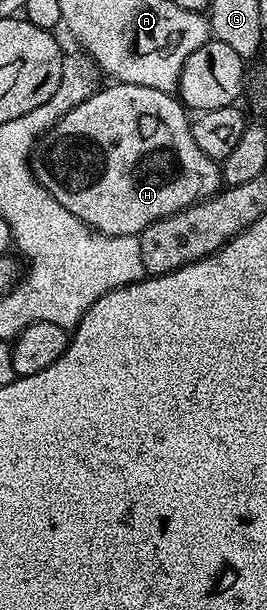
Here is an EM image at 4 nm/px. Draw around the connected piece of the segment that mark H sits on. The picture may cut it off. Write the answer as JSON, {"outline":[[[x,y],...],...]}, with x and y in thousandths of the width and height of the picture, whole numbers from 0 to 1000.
{"outline":[[[416,134],[404,139],[258,180],[258,187],[161,218],[124,244],[116,284],[258,351],[397,389],[517,387],[573,364],[663,351],[824,313],[824,270],[723,233],[719,192],[644,152],[509,138]]]}

